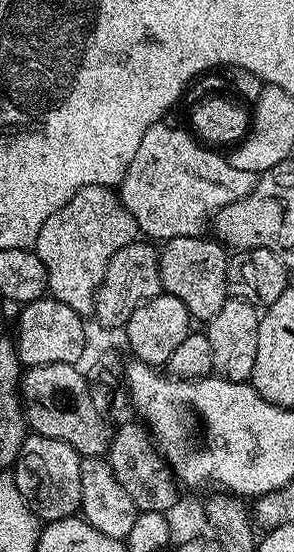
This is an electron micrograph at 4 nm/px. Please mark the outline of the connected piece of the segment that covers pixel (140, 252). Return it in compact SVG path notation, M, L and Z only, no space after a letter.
M135 241L124 245L124 249L120 249L120 253L112 257L112 261L108 261L104 281L100 281L100 289L94 298L92 312L93 318L98 318L100 326L125 328L128 317L132 317L132 313L136 313L136 309L144 305L144 301L163 294L159 254L159 248L153 242Z

